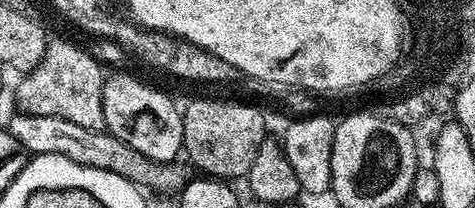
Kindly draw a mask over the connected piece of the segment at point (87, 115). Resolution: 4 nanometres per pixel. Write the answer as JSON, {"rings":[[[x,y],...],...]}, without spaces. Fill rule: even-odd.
{"rings":[[[47,41],[45,56],[18,86],[18,102],[23,111],[36,116],[56,116],[80,124],[80,128],[101,131],[104,120],[103,67],[89,49],[70,42]]]}

